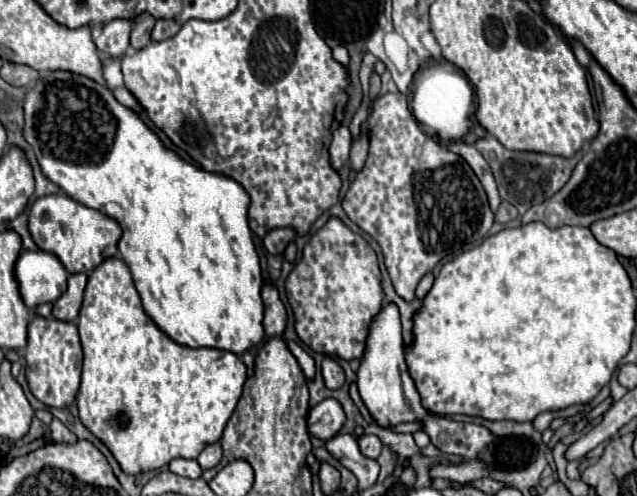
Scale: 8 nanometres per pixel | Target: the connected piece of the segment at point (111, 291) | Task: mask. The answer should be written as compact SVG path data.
M106 258L100 266L96 266L92 270L92 274L88 276L88 284L84 290L84 302L76 320L76 326L80 330L80 340L82 340L82 348L84 348L84 366L82 366L82 384L80 390L76 394L76 404L78 404L78 412L80 412L80 420L82 424L98 438L102 440L108 450L112 452L112 456L118 460L118 464L122 466L122 470L126 474L138 474L138 472L146 472L146 470L154 470L154 468L162 468L166 466L170 460L174 458L198 458L198 454L208 446L220 440L222 430L228 422L228 418L232 416L238 398L242 396L242 386L246 380L246 364L242 362L242 358L234 352L226 352L226 350L218 350L218 348L188 348L182 344L176 344L172 338L168 338L154 322L150 316L146 316L142 302L140 302L140 294L132 282L132 274L128 270L128 266L118 258Z

